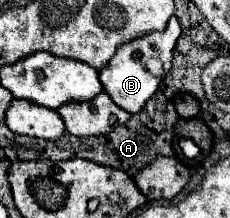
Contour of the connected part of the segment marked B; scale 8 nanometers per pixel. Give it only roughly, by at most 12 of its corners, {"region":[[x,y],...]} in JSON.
{"region":[[177,17],[167,29],[123,43],[99,71],[105,93],[139,113],[161,77],[147,71],[159,57],[165,73],[181,35]]}

